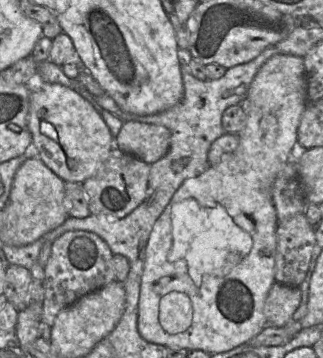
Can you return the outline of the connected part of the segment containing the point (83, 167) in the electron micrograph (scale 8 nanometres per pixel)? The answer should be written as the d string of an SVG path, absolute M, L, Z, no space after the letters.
M39 81L31 87L28 129L32 135L32 152L65 182L82 184L92 177L115 147L115 137L101 114L74 88Z

